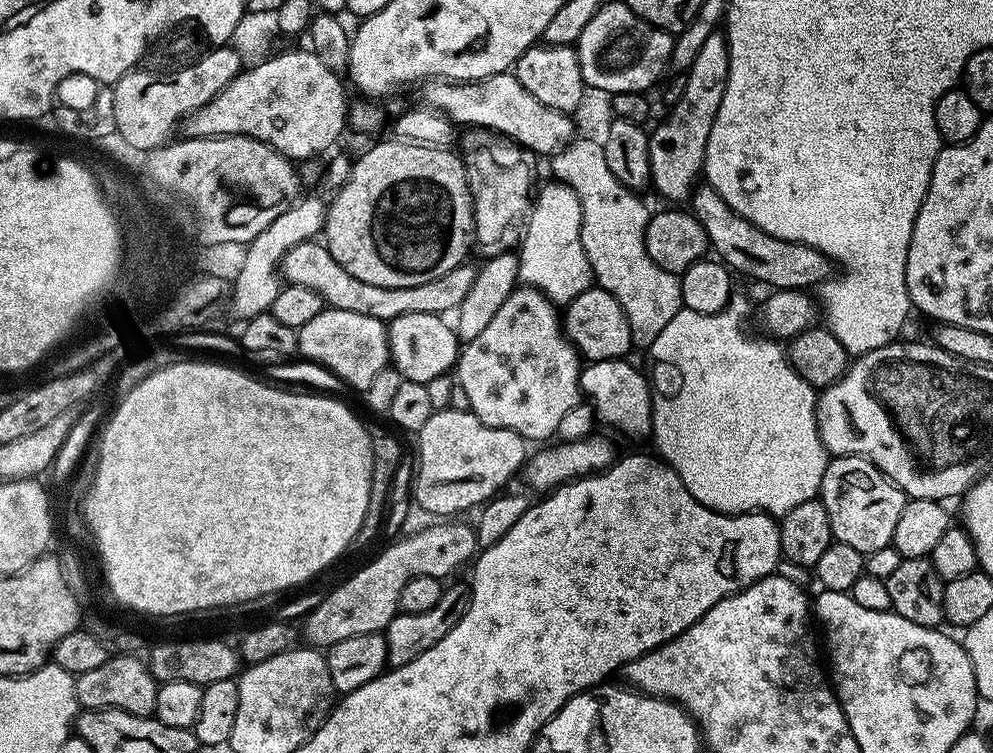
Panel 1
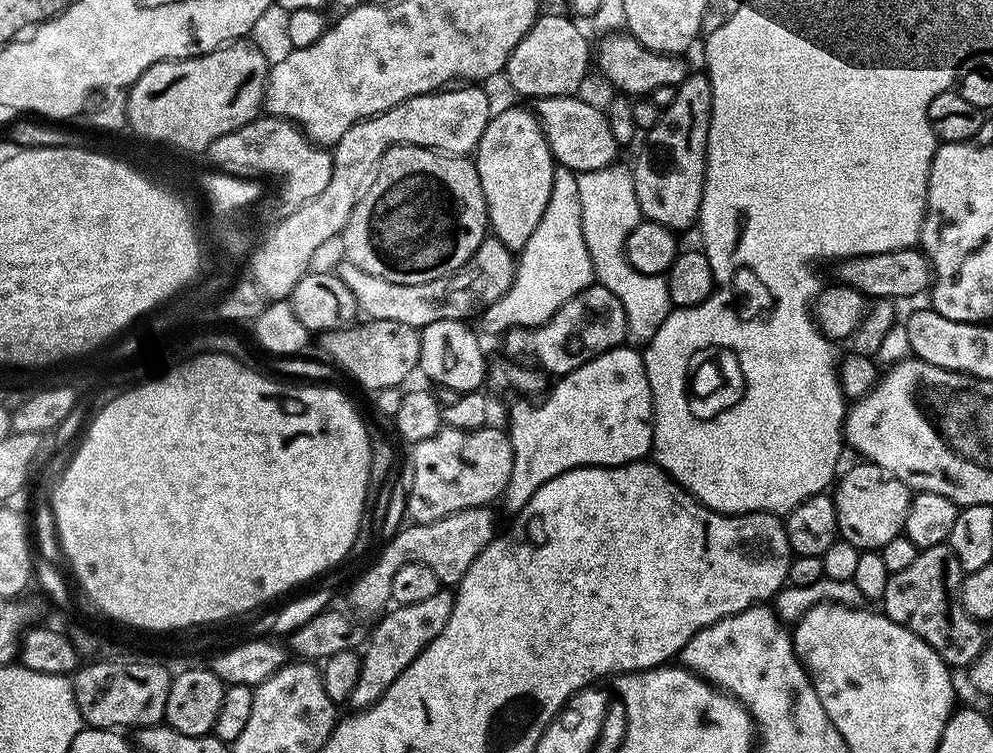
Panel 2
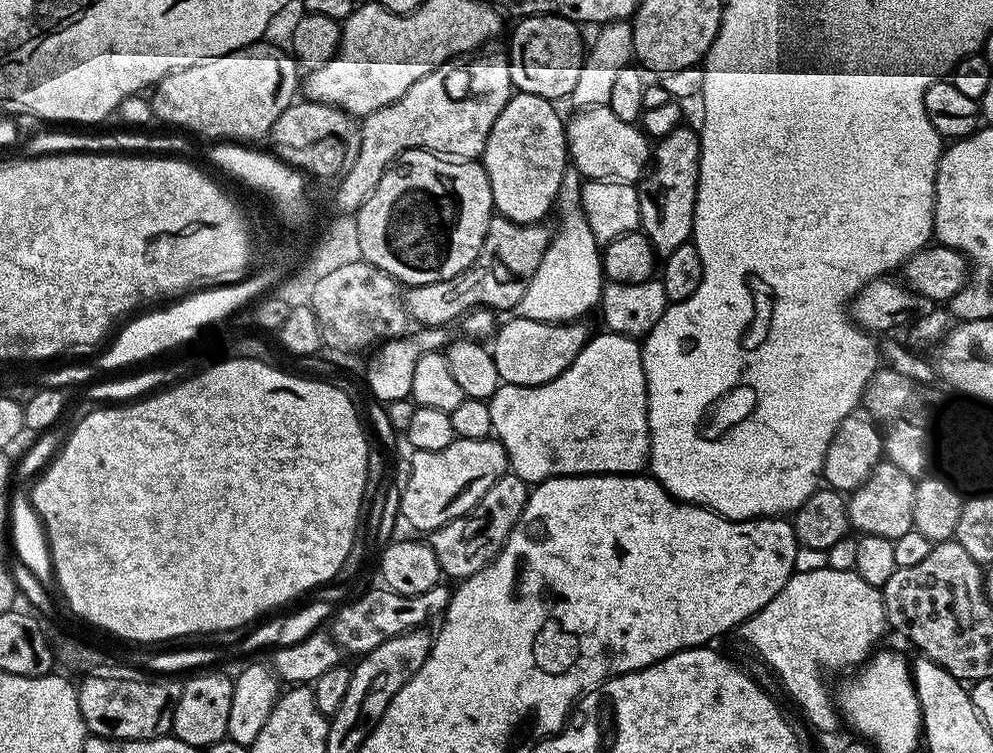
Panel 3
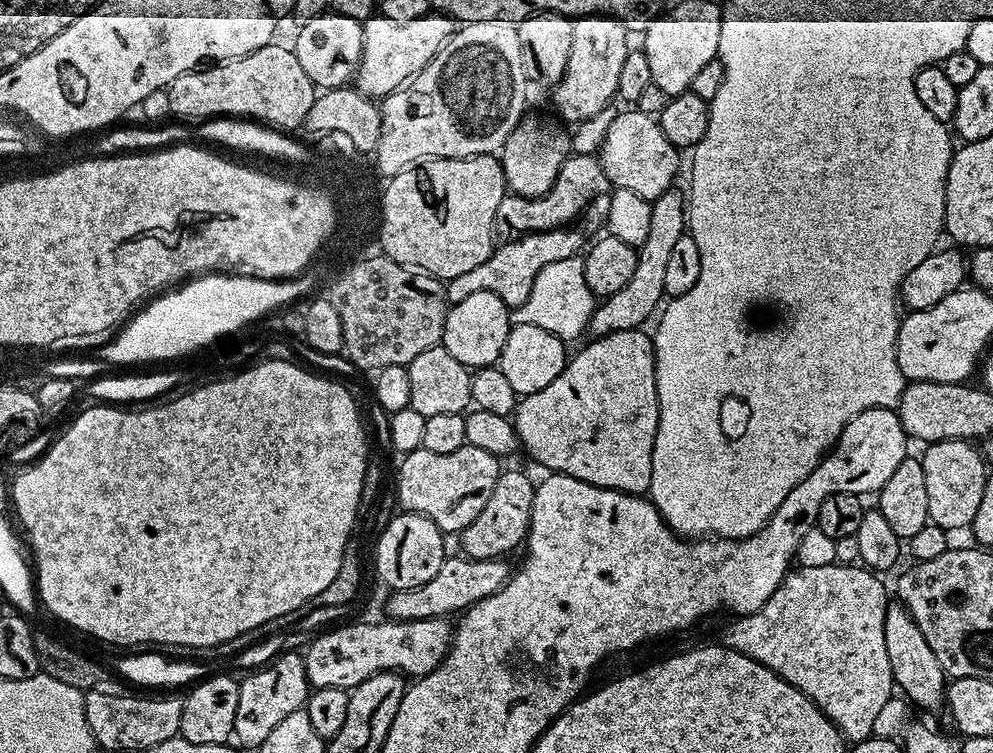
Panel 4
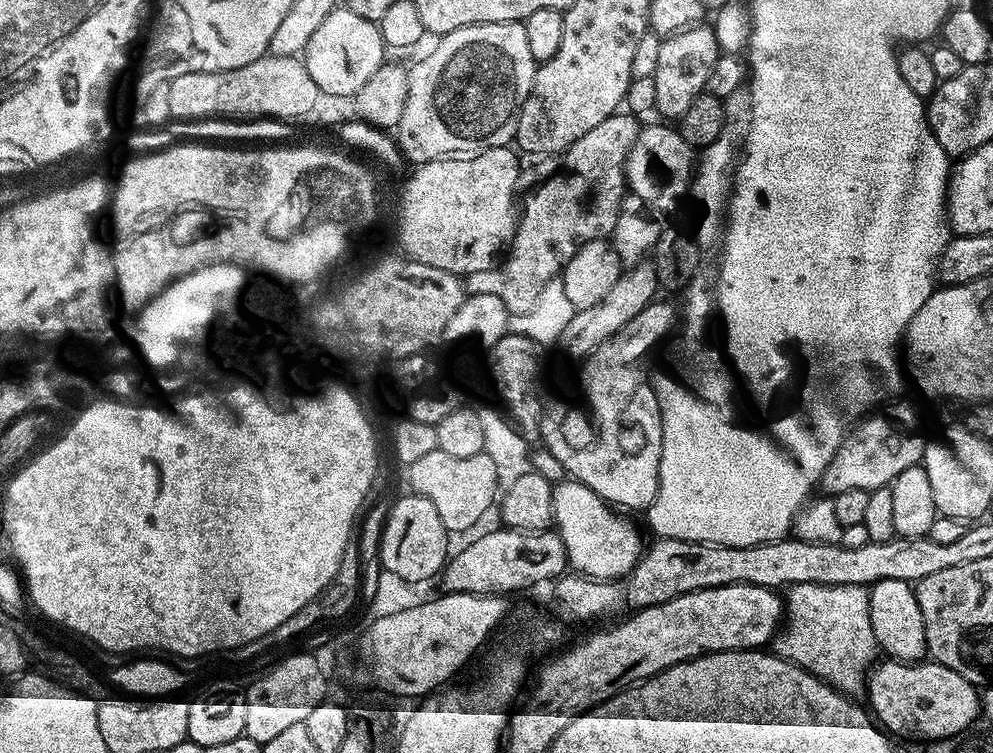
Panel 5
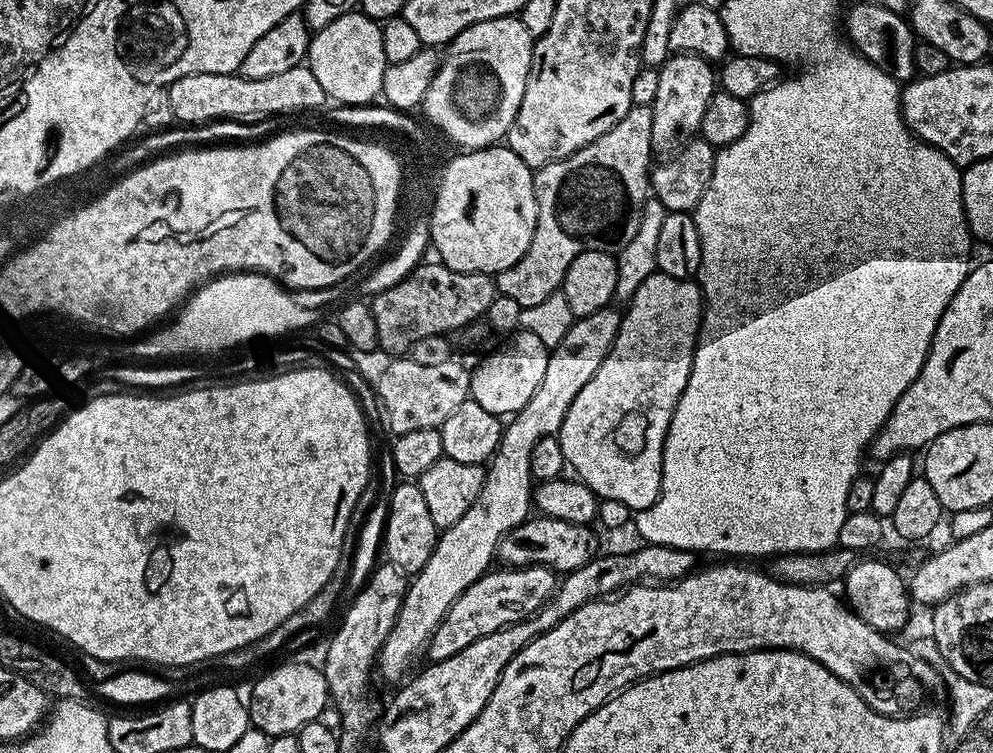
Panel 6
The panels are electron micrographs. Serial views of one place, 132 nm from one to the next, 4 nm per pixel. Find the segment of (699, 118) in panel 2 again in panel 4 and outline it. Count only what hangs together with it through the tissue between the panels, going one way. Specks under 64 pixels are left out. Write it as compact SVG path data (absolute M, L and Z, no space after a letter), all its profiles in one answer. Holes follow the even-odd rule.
M676 191L663 192L657 200L652 201L650 231L646 242L642 242L642 246L636 254L638 266L634 266L634 275L630 278L630 282L626 282L626 286L622 286L622 290L603 297L597 303L600 305L597 308L595 305L591 309L588 317L588 332L593 337L640 328L648 319L651 321L657 315L658 309L665 299L664 287L666 286L665 275L668 259L672 257L673 247L678 243L678 238L682 238L686 234L686 196L685 193Z

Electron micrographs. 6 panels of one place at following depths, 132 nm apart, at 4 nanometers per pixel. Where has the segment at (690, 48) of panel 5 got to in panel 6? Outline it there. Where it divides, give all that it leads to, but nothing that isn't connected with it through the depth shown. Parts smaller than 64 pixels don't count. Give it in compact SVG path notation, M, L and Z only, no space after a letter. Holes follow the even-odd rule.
M677 52L669 55L665 64L660 67L658 74L658 95L655 96L652 105L652 117L654 126L652 127L652 151L656 154L671 154L680 151L692 140L697 139L702 122L702 113L706 111L706 106L710 98L718 91L718 76L713 65L709 61L695 56L689 52Z

